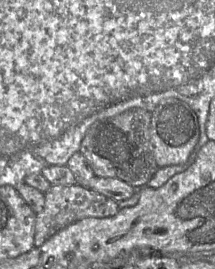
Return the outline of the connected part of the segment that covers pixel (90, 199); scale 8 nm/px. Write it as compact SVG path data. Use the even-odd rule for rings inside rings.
M52 185L45 192L44 209L36 213L34 247L41 246L46 240L66 226L87 217L106 218L119 211L118 202L81 185Z

